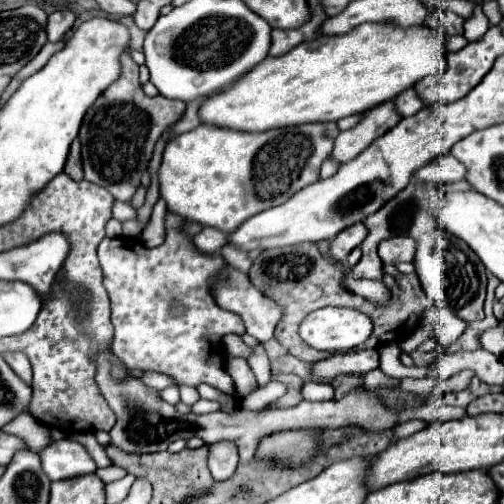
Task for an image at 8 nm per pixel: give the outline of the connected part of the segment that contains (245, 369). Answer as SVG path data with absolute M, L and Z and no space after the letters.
M226 356L224 362L226 372L232 376L236 390L242 390L244 394L248 394L254 386L256 386L256 378L248 366L248 362L244 358L236 358L236 356Z

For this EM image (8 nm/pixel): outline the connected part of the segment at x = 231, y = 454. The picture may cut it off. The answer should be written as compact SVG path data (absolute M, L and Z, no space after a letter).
M218 442L210 446L210 456L208 456L208 466L216 482L228 480L238 464L238 454L236 454L236 444L230 442Z

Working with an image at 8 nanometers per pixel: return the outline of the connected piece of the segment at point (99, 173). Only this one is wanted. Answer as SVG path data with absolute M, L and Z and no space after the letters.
M122 54L122 76L96 100L90 112L86 112L80 128L84 180L106 188L116 200L130 202L144 170L148 168L158 138L168 126L182 118L184 110L186 102L182 100L146 96L138 82L138 64L130 54Z

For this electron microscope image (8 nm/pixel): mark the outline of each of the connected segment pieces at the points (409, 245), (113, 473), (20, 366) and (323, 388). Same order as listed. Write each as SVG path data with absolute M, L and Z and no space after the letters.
M394 236L378 246L378 254L384 264L414 262L414 252L416 252L416 242L410 236Z
M108 466L108 468L100 468L96 474L100 476L100 480L102 480L104 484L108 484L108 482L114 482L114 480L118 480L118 478L124 478L124 476L126 476L126 470L122 470L122 468L118 468L118 466Z
M6 352L4 360L8 362L8 366L26 382L32 382L32 368L30 368L30 360L28 356L20 354L20 352Z
M304 382L304 386L302 386L302 398L304 400L330 400L330 398L334 398L334 390L332 390L330 384Z

